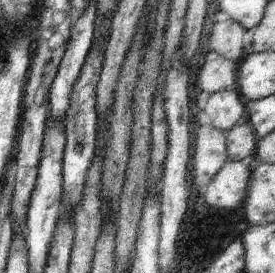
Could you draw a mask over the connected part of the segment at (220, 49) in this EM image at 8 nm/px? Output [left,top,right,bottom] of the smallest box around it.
[209,17,246,61]

